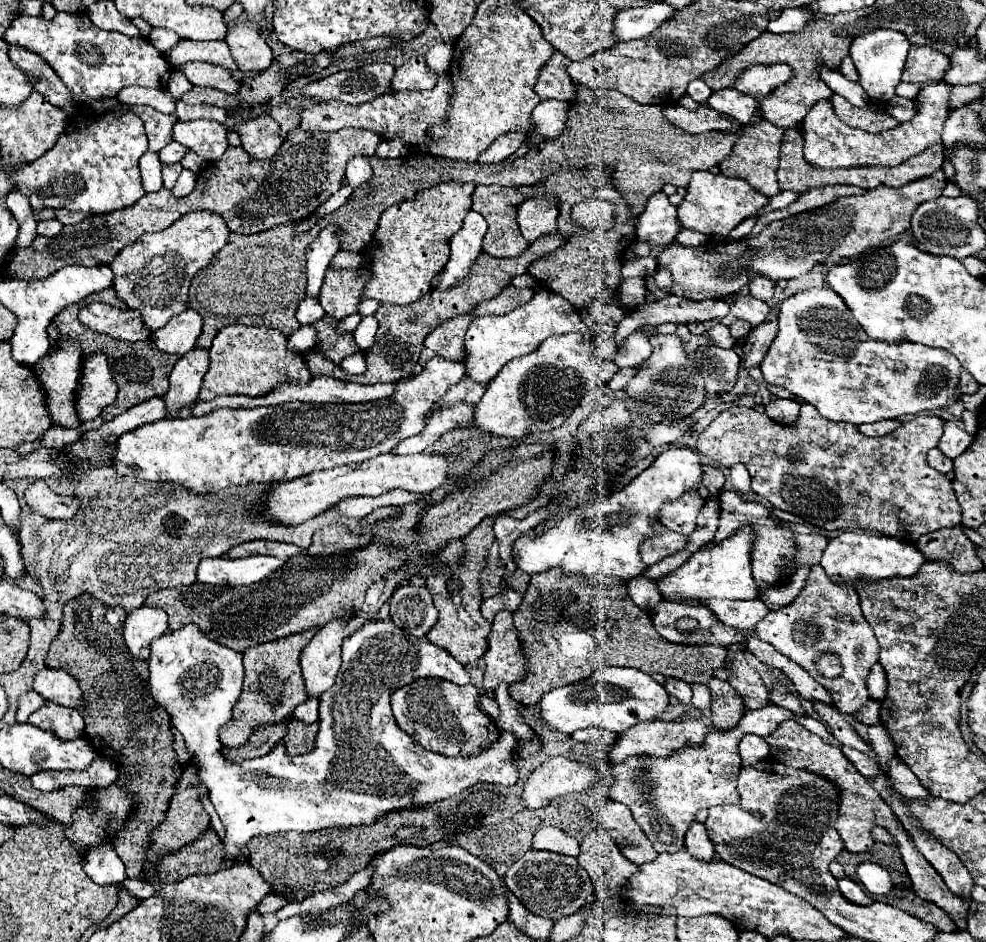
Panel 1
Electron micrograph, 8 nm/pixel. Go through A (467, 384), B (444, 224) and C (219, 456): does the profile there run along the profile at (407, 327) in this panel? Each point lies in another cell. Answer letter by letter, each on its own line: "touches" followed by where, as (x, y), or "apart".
A: apart
B: touches (406, 304)
C: touches (403, 379)

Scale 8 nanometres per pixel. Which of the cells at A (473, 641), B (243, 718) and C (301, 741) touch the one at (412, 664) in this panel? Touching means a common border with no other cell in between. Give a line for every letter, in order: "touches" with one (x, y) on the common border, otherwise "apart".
A: touches (446, 650)
B: touches (235, 703)
C: touches (305, 753)

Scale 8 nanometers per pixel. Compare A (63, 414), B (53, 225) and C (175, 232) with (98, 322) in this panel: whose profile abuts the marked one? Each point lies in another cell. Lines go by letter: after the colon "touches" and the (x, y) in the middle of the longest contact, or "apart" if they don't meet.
A: apart
B: apart
C: touches (141, 318)

